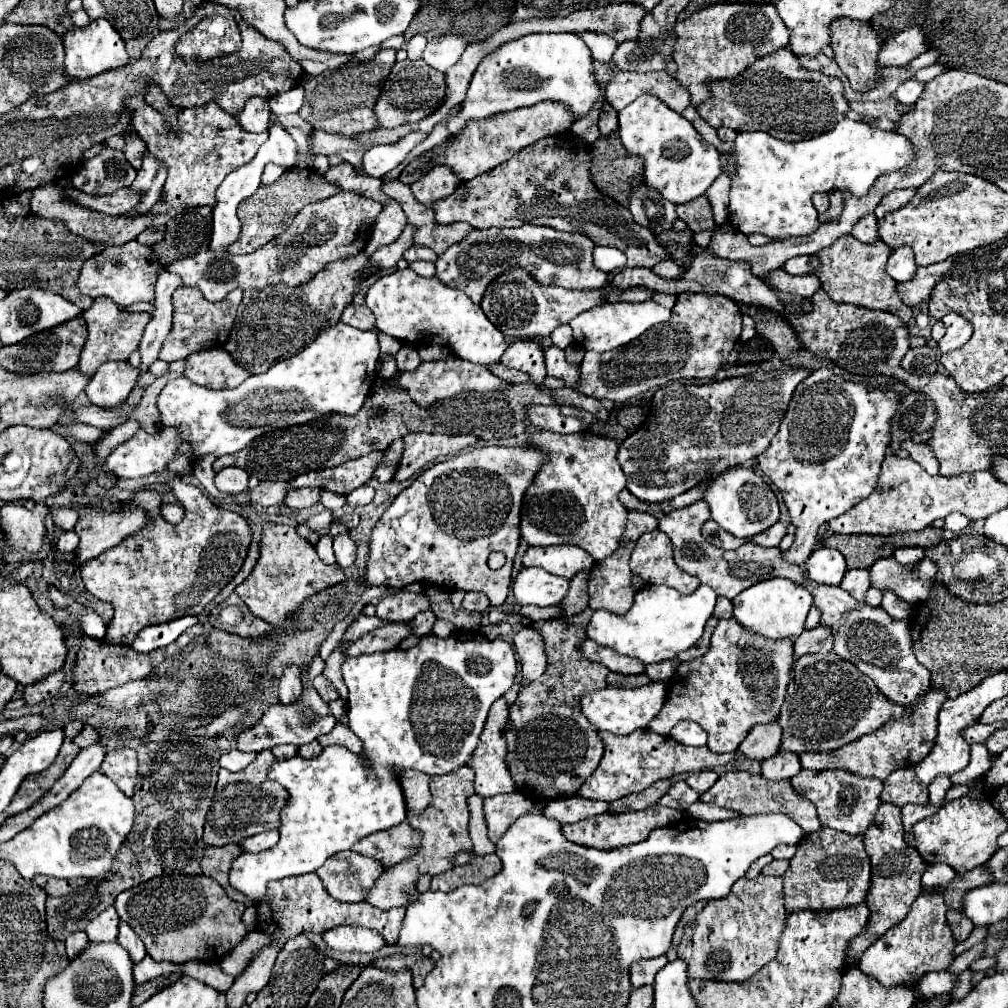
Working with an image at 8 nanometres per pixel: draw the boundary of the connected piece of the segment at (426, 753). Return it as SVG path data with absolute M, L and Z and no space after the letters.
M457 630L447 638L433 634L421 636L419 646L411 650L391 650L389 654L347 658L343 664L343 680L349 688L347 718L349 728L355 730L363 742L363 752L354 754L343 746L328 746L321 752L321 758L305 760L295 756L289 760L277 760L271 766L269 778L289 790L289 802L281 812L281 838L269 850L241 854L231 866L231 886L249 898L261 898L269 880L315 872L329 856L351 850L351 846L367 834L401 824L407 818L407 808L397 774L409 768L429 776L443 776L459 766L465 766L479 742L479 732L483 730L491 704L513 686L515 676L517 660L511 644L465 630Z

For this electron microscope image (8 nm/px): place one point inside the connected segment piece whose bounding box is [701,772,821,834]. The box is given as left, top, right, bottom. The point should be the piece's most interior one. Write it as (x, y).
(746, 794)

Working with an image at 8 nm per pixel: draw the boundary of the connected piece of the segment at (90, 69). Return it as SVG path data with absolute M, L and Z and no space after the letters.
M93 20L87 28L73 30L73 34L69 34L69 38L65 38L63 44L65 44L65 70L63 72L65 76L69 76L69 80L85 80L85 78L93 78L97 74L109 72L109 70L119 70L129 60L125 52L125 42L117 34L117 30L113 30L113 26L105 20Z

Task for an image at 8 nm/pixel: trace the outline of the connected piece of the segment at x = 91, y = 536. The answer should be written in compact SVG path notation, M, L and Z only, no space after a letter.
M85 506L79 512L79 522L75 532L79 536L79 546L75 550L75 566L97 558L101 552L121 544L123 538L133 534L133 530L141 530L145 526L143 510L117 510L105 512L95 506Z

